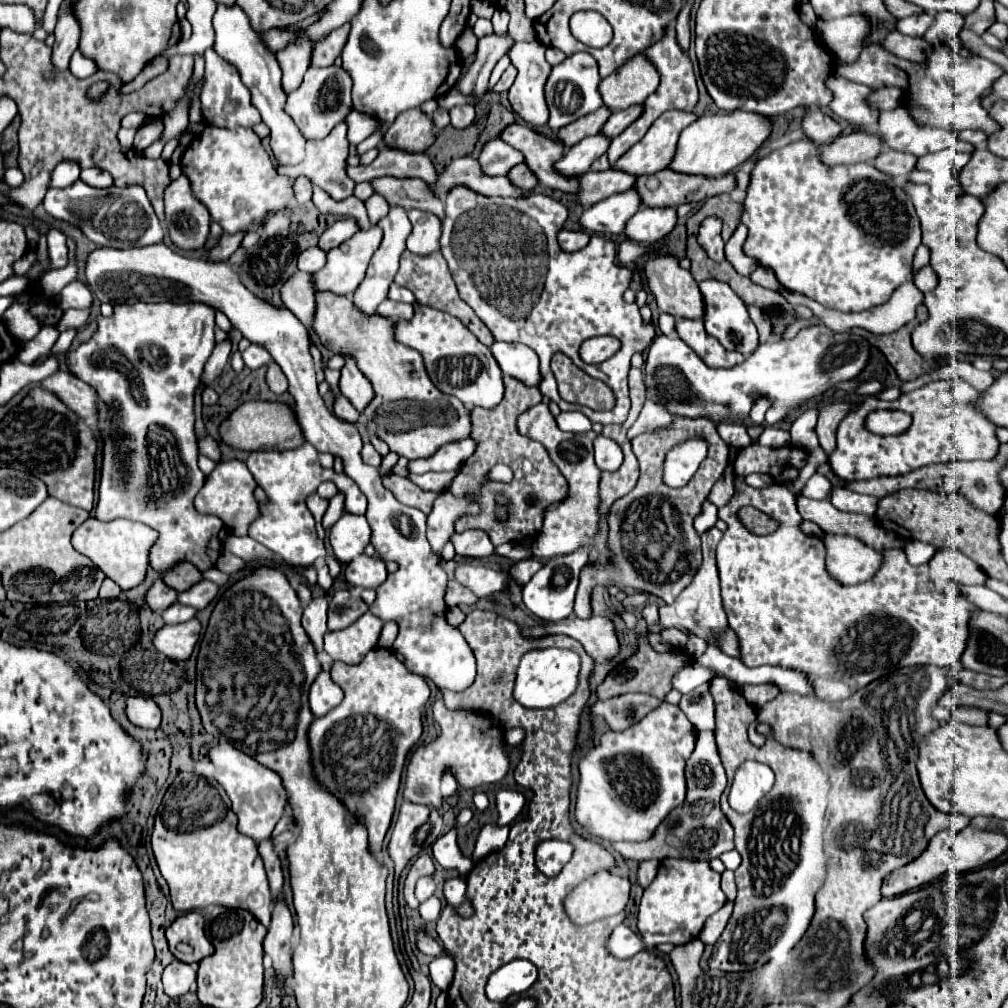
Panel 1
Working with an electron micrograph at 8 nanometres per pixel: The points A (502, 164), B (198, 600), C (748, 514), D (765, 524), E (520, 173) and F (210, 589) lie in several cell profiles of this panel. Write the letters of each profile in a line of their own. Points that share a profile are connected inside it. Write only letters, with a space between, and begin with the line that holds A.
A
B F
C D
E

